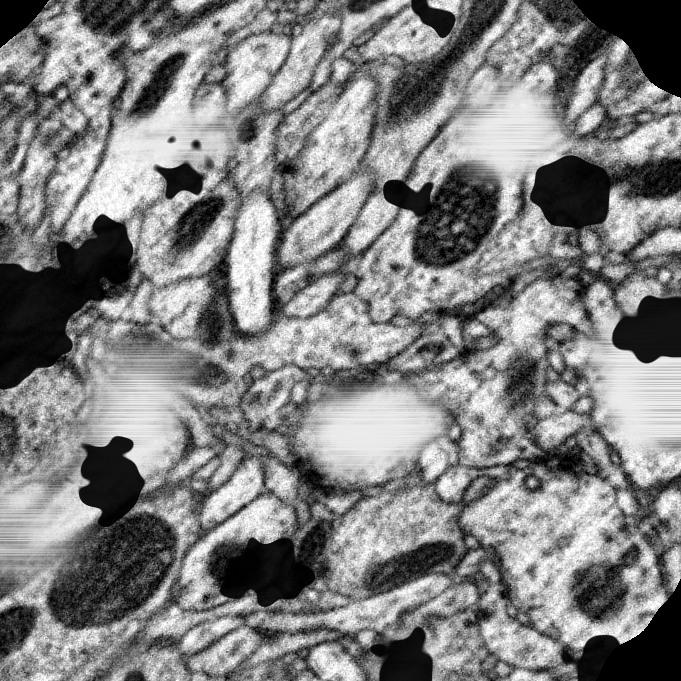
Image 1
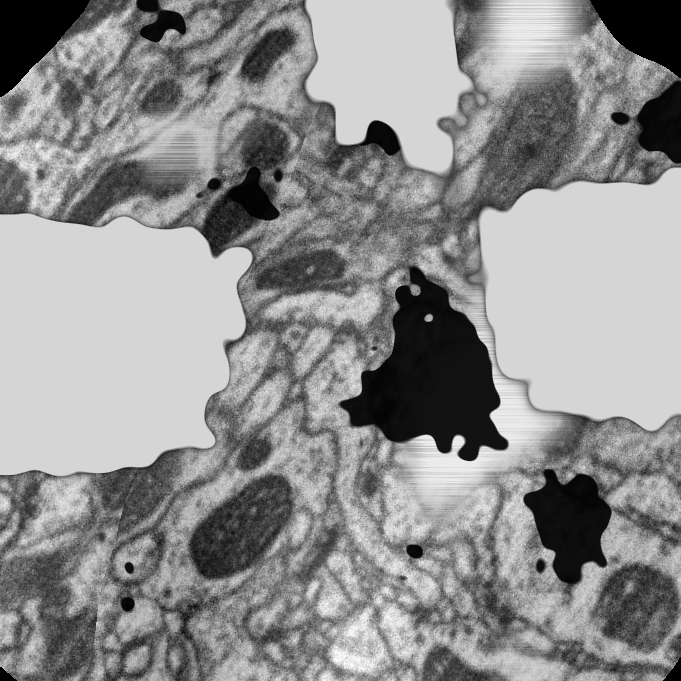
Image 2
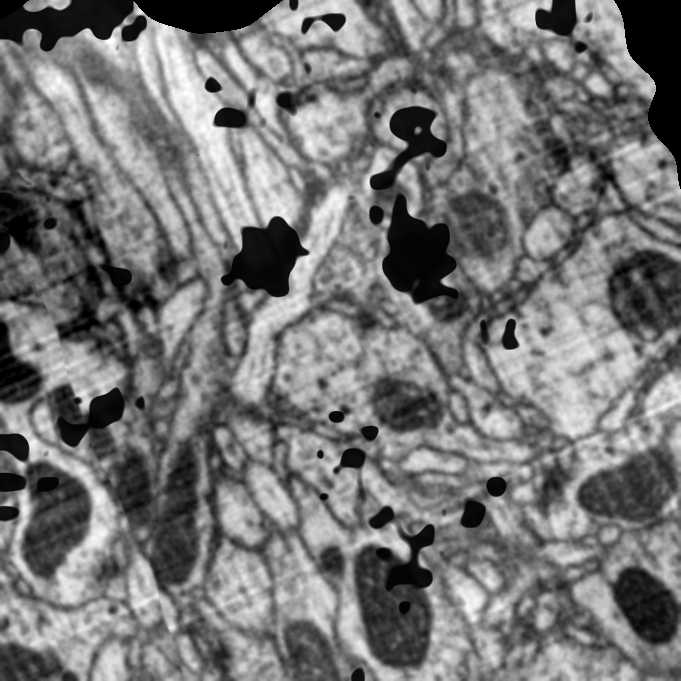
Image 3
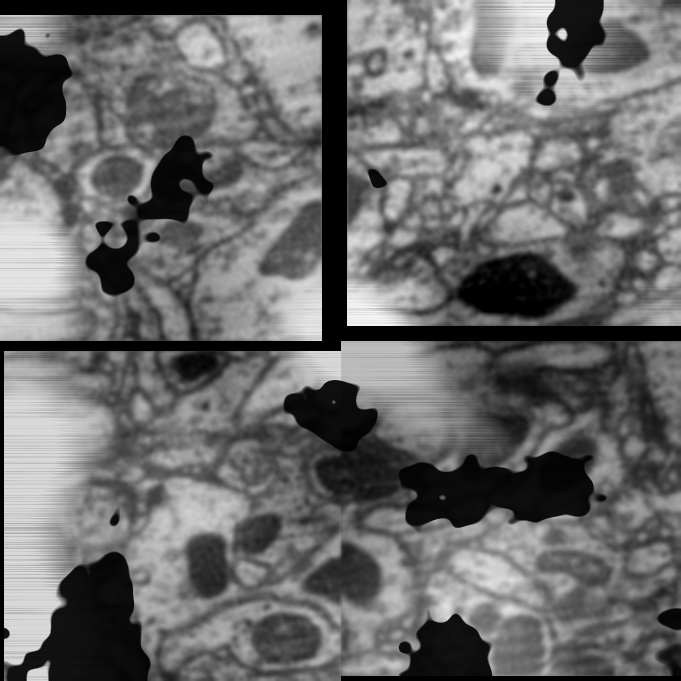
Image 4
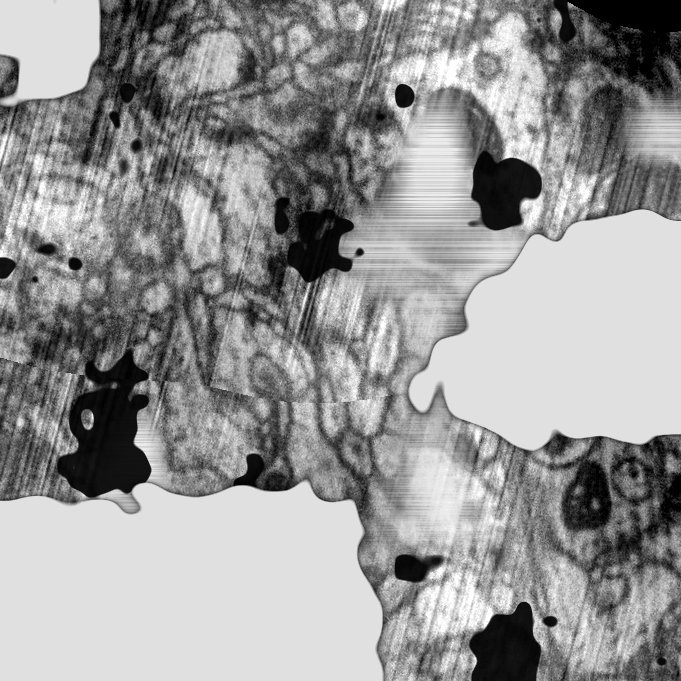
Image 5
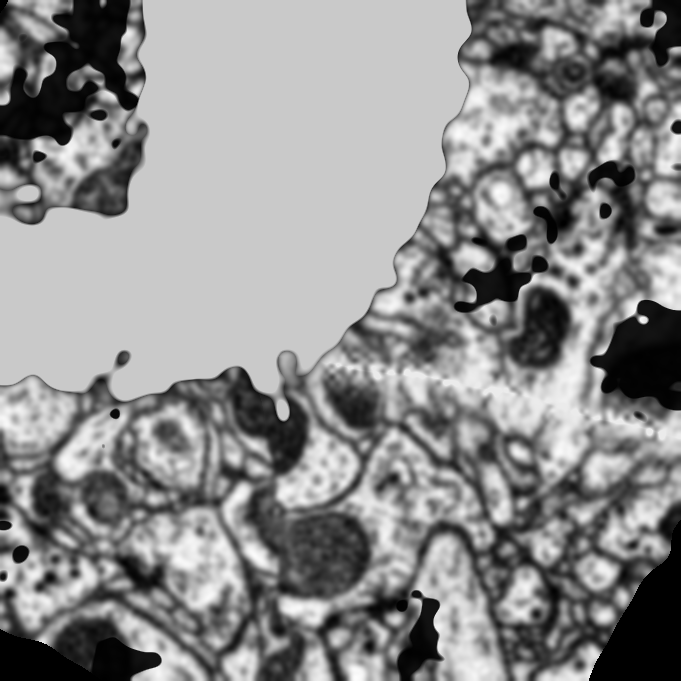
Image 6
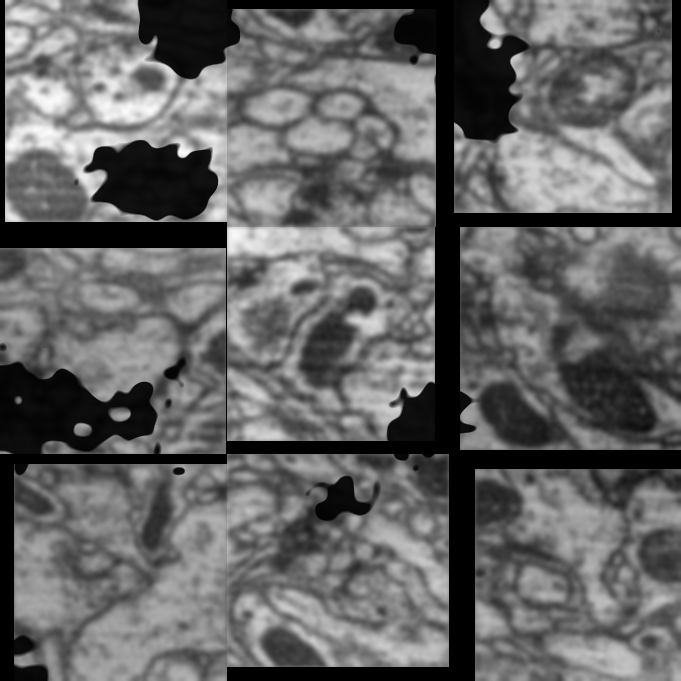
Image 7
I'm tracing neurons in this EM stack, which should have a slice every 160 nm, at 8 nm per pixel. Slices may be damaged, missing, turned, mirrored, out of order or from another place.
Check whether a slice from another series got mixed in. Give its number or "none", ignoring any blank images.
6

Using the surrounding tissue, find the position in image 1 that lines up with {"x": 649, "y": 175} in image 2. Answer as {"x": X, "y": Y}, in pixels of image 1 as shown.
{"x": 180, "y": 677}

